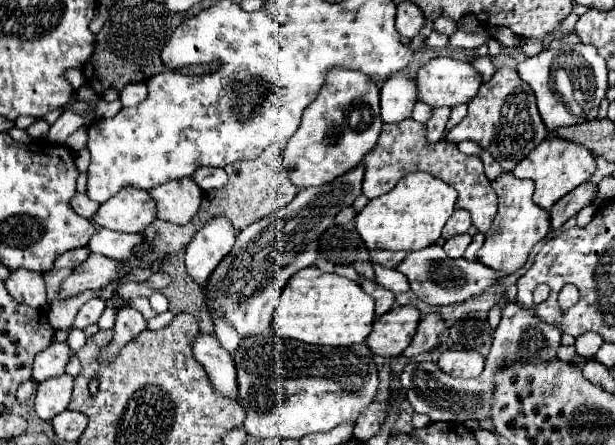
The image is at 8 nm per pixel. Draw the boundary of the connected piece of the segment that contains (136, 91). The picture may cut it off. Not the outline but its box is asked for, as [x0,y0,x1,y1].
[119,84,147,106]

